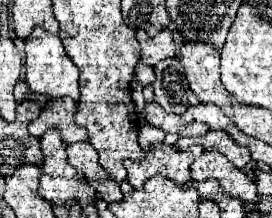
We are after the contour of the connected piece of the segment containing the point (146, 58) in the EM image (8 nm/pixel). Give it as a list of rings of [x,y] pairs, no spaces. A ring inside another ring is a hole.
[[[168,28],[162,30],[160,34],[156,34],[154,38],[150,38],[144,30],[138,30],[138,42],[142,46],[142,62],[148,66],[156,66],[158,62],[162,62],[166,58],[176,56],[174,38]]]

